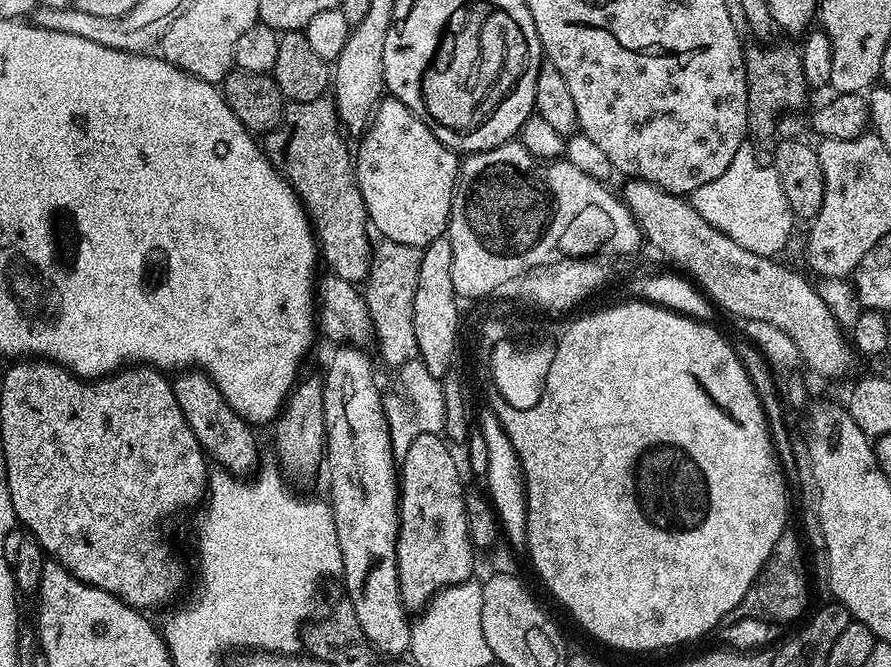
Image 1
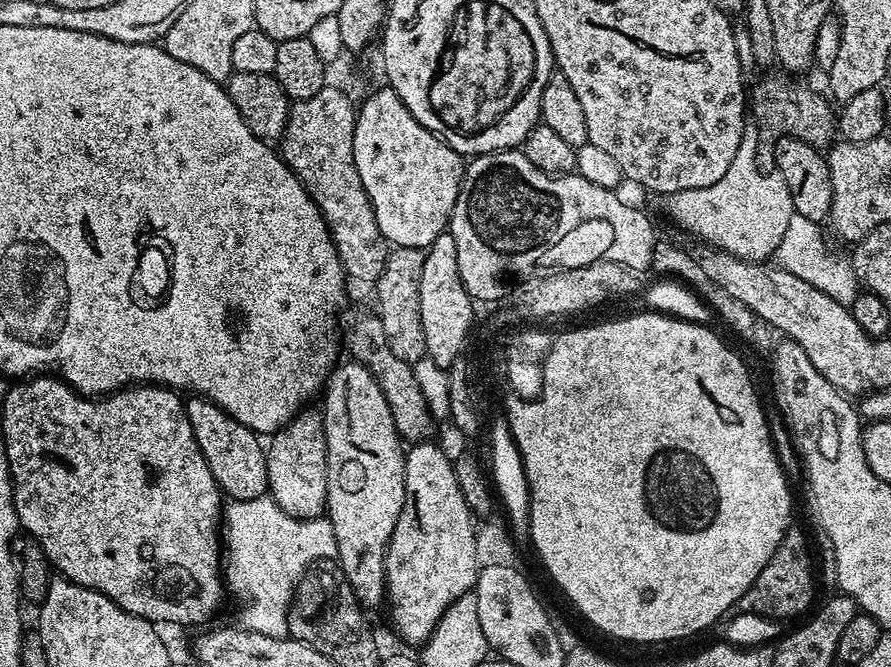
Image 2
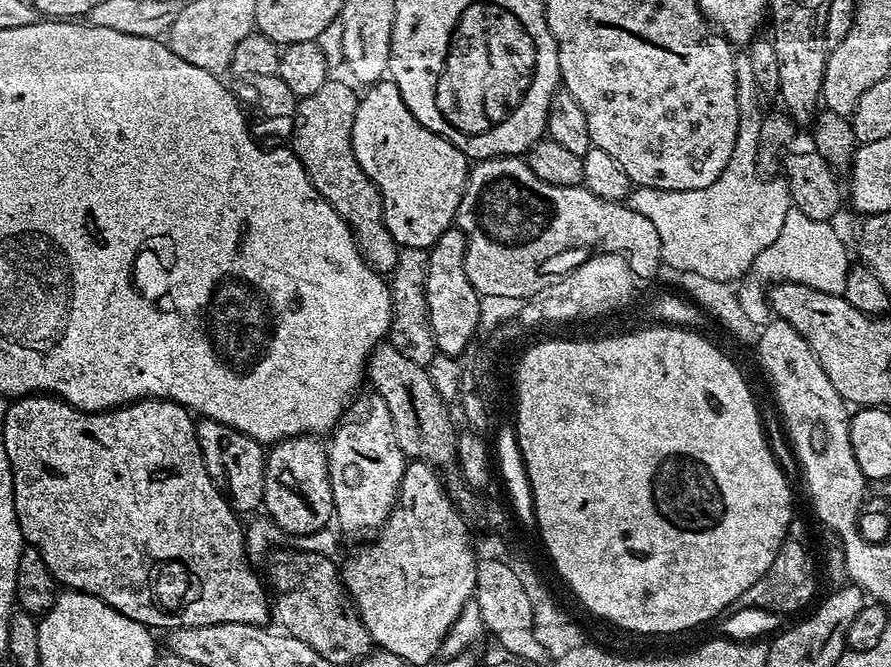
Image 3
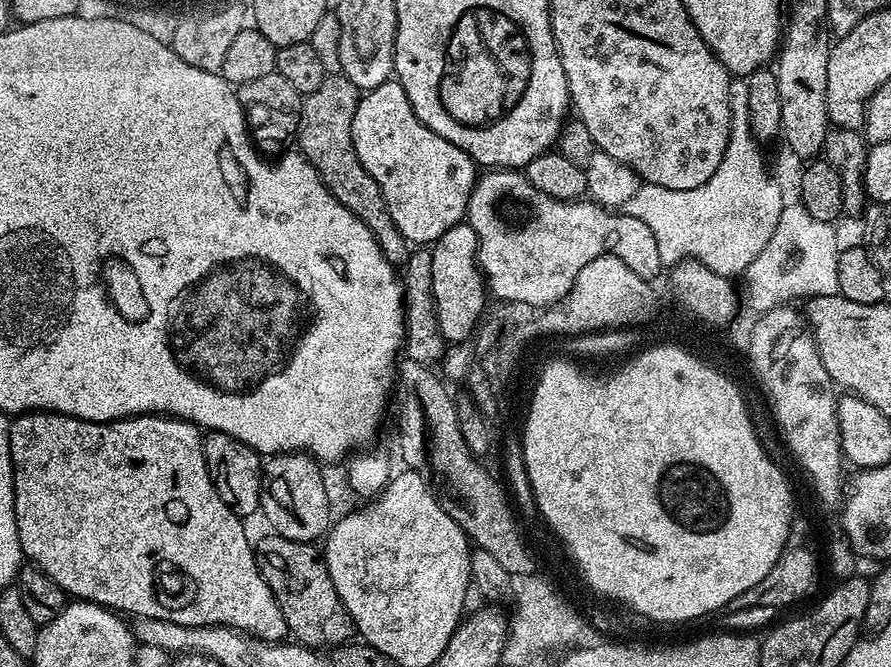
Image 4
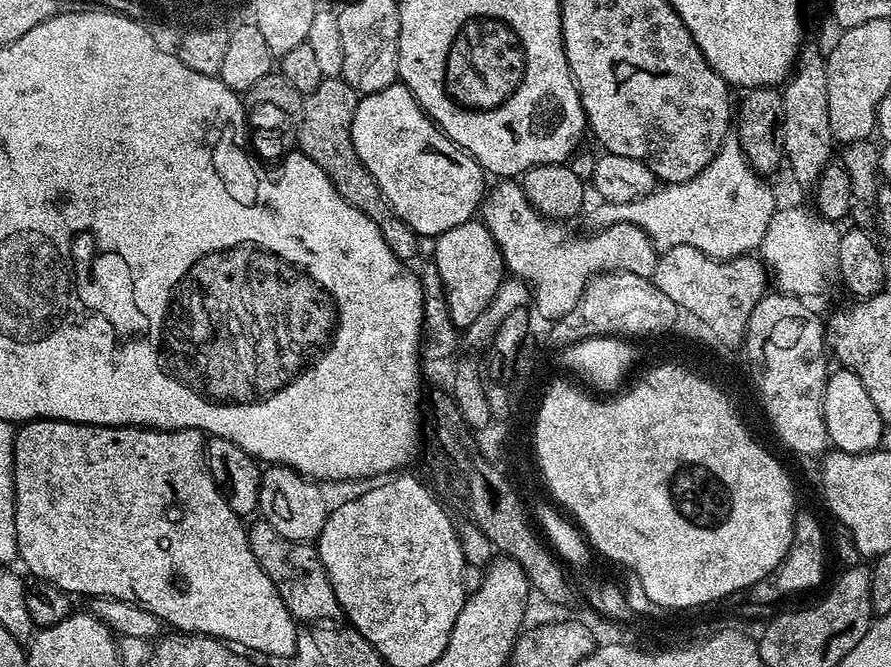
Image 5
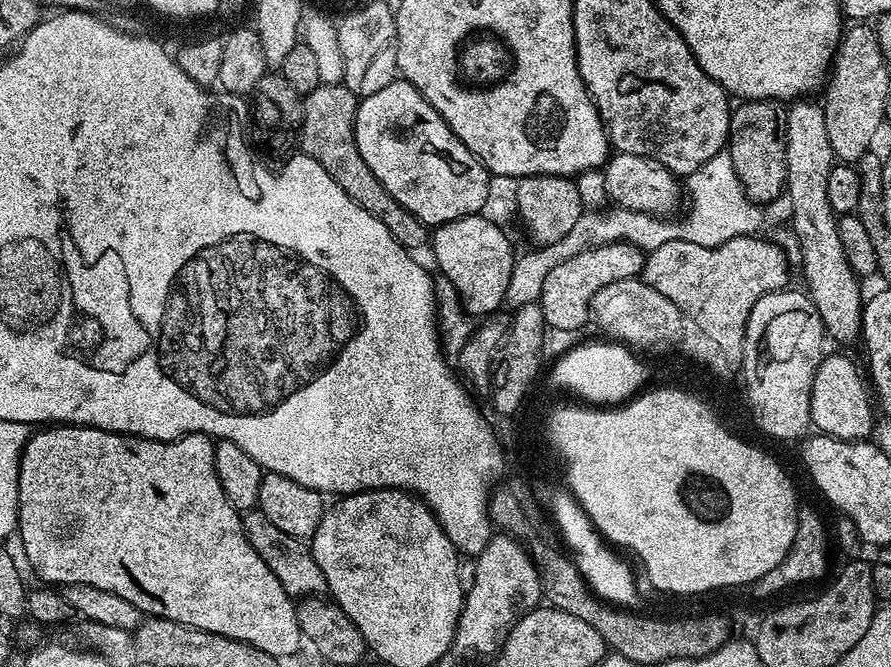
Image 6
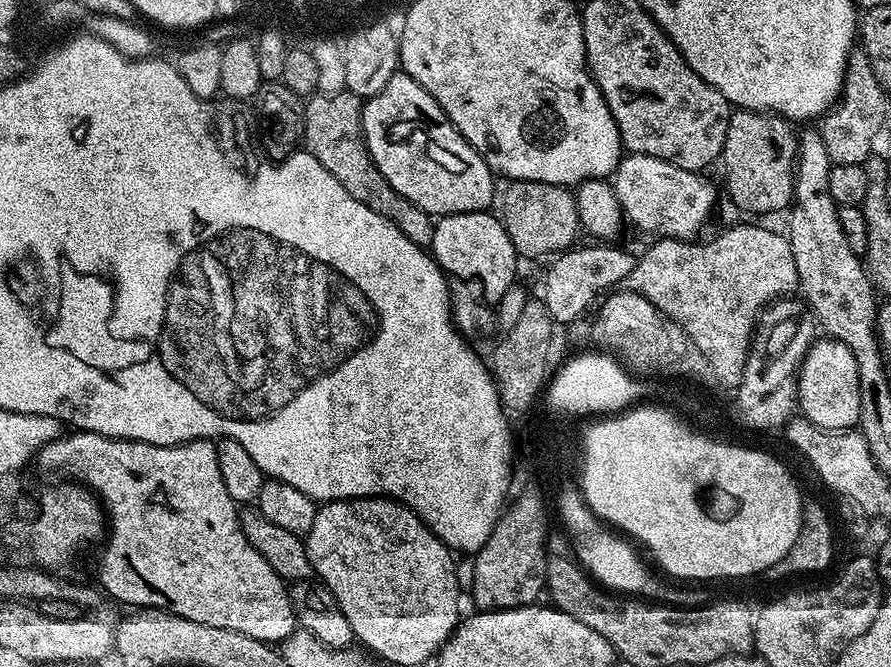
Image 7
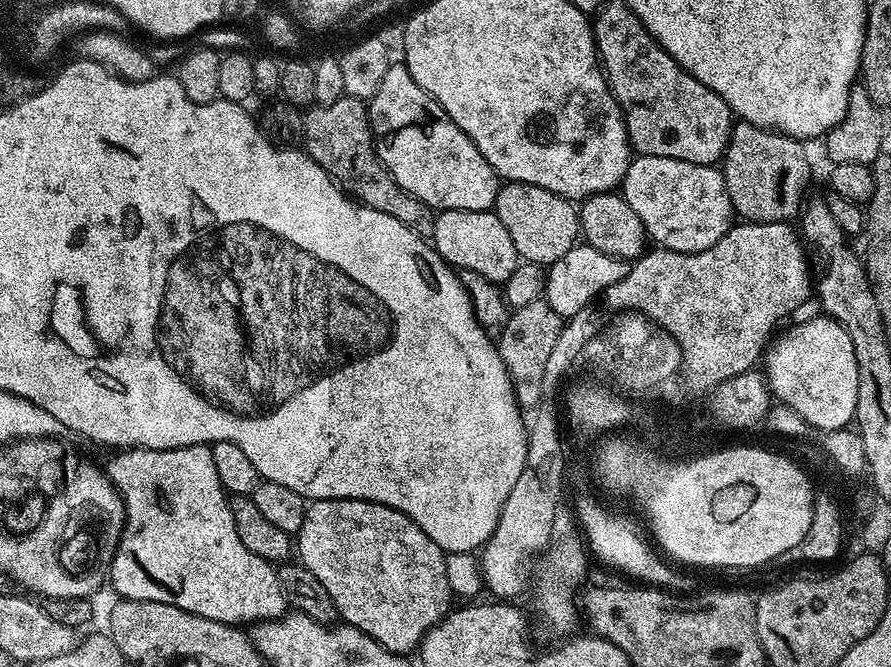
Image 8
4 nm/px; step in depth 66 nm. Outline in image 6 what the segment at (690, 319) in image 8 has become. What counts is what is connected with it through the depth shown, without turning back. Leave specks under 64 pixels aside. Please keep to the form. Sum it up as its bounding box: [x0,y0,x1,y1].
[642,234,790,356]

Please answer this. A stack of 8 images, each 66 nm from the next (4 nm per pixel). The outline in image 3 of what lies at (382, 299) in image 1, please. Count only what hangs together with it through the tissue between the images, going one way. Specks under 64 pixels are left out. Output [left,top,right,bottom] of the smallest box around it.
[387,248,438,366]

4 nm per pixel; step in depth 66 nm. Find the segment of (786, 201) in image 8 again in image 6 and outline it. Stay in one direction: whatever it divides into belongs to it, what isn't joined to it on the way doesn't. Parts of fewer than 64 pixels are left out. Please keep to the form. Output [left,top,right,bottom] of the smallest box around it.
[726,100,788,206]

